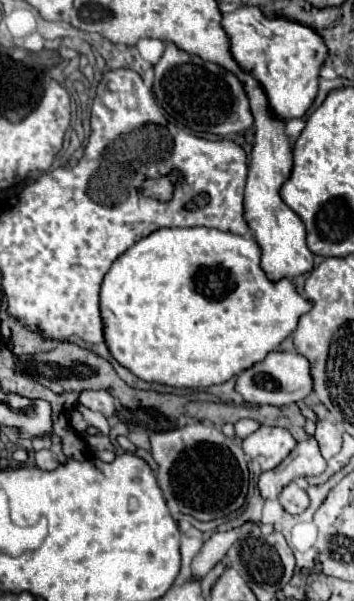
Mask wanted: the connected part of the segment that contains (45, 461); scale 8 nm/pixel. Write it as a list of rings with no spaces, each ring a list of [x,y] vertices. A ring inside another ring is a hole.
[[[51,450],[35,452],[35,462],[37,462],[37,466],[41,470],[55,470],[59,466],[59,462],[57,462],[57,458],[55,458],[55,454]]]

